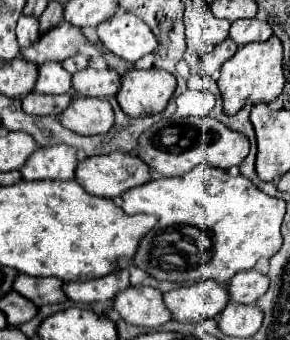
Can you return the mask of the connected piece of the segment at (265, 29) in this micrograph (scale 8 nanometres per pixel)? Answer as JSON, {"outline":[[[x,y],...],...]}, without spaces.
{"outline":[[[253,17],[253,21],[233,21],[229,35],[237,45],[247,45],[253,41],[267,41],[273,35],[273,29],[267,19]]]}

